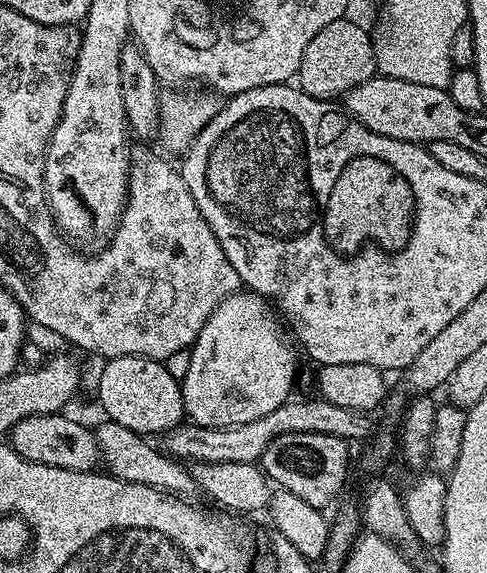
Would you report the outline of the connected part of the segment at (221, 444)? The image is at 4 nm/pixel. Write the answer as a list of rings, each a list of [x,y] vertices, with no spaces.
[[[291,398],[284,405],[280,405],[280,409],[272,409],[272,413],[264,417],[256,417],[256,421],[244,421],[235,427],[200,427],[196,423],[186,421],[170,431],[162,432],[160,447],[171,459],[185,461],[190,465],[222,461],[258,463],[264,449],[271,441],[288,433],[324,433],[328,437],[340,437],[347,441],[369,437],[374,423],[367,412],[343,409],[340,405],[332,405],[332,401],[327,399],[313,398]]]

